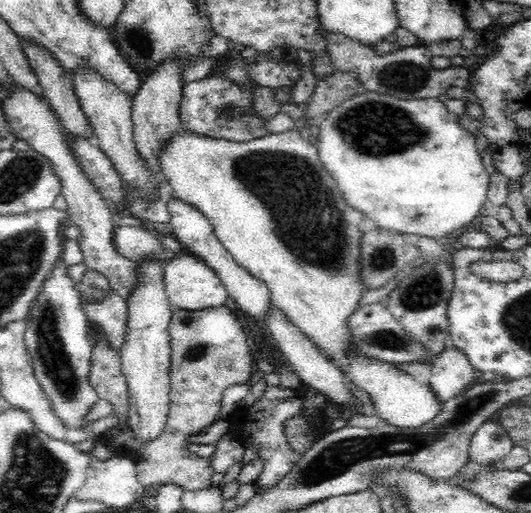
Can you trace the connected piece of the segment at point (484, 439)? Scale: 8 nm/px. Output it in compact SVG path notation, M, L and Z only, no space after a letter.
M486 421L471 438L468 459L481 467L499 466L513 448L513 442L504 428L495 422Z

